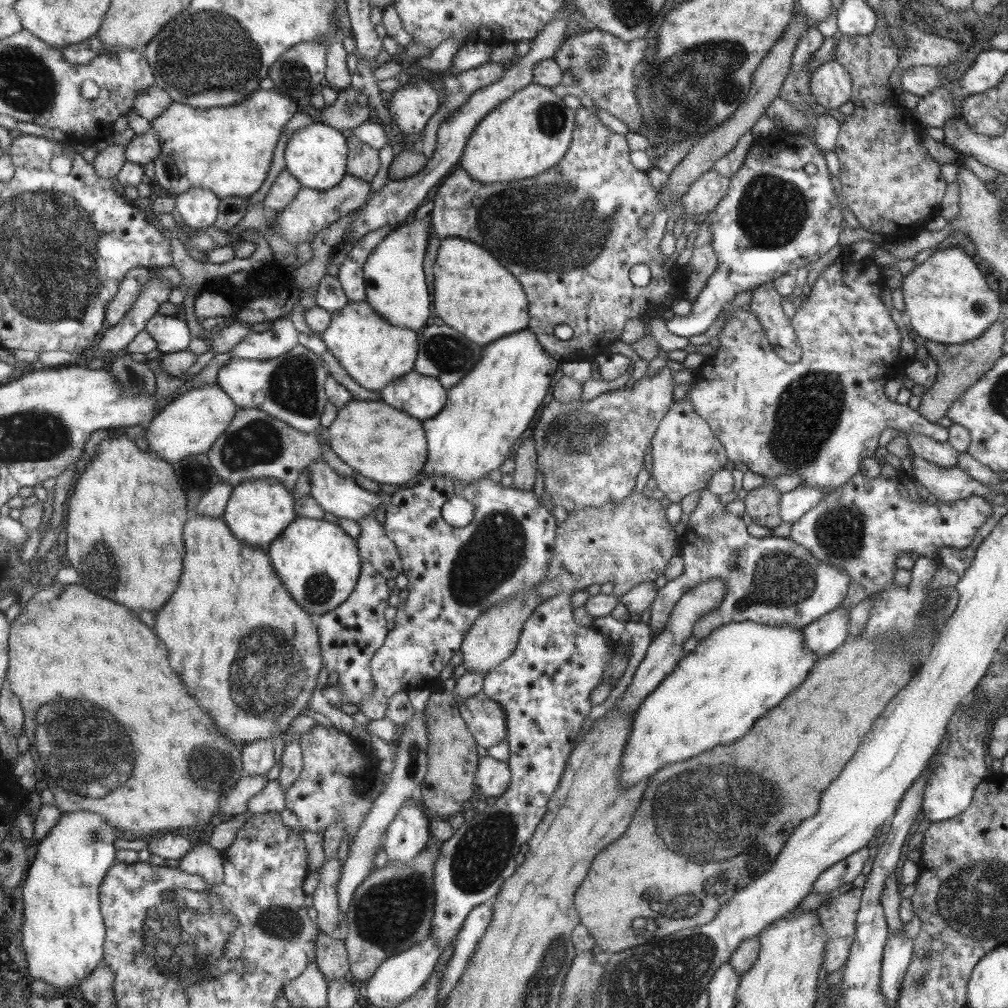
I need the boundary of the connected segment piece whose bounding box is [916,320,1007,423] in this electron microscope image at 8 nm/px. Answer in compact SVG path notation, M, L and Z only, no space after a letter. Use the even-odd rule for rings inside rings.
M997 320L981 336L959 344L937 344L929 340L926 341L924 347L927 356L932 358L936 364L936 379L920 395L921 400L916 411L927 422L936 423L942 418L945 419L946 412L952 406L952 402L960 398L966 392L966 388L973 386L992 368L996 360L1002 355L1001 346L1004 342L1005 327L1007 327L1005 321Z

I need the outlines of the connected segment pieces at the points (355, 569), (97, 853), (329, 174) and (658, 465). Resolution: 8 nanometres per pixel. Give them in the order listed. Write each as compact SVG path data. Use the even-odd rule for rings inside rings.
M297 517L280 536L273 539L265 552L289 596L305 612L325 614L344 603L356 588L360 576L360 554L356 541L335 524L308 517Z
M89 810L61 814L57 825L39 843L22 888L22 946L29 974L34 980L45 981L61 993L75 990L104 964L108 926L101 910L100 886L109 868L118 860L115 840L124 836L123 832L115 833L117 828L107 821Z
M321 122L297 129L287 140L284 150L284 169L292 173L301 187L327 190L335 187L343 178L347 166L348 144L344 132Z
M685 399L673 401L660 420L660 427L653 436L651 447L651 478L657 483L671 504L679 503L687 494L703 489L714 472L724 468L726 452L720 440L713 436L708 422L703 420L693 405Z

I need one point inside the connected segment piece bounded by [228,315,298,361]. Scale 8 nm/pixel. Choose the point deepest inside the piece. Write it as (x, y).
(282, 337)

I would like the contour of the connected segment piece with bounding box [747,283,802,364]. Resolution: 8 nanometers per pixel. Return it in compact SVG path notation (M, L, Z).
M766 283L753 290L751 295L747 309L760 322L771 348L786 363L797 362L801 358L802 348L791 320L781 311L780 294L773 289L773 284Z

